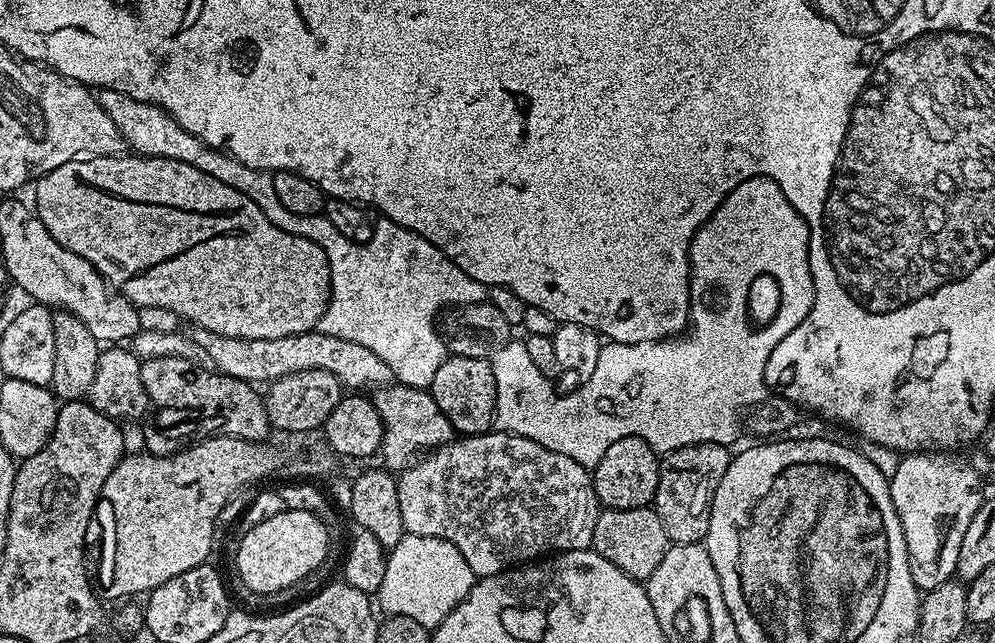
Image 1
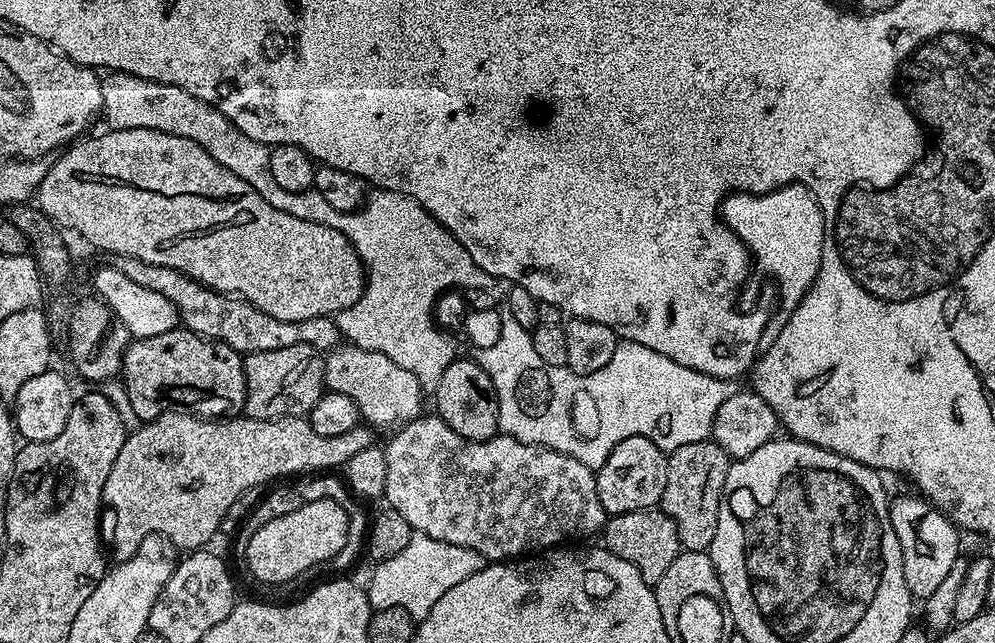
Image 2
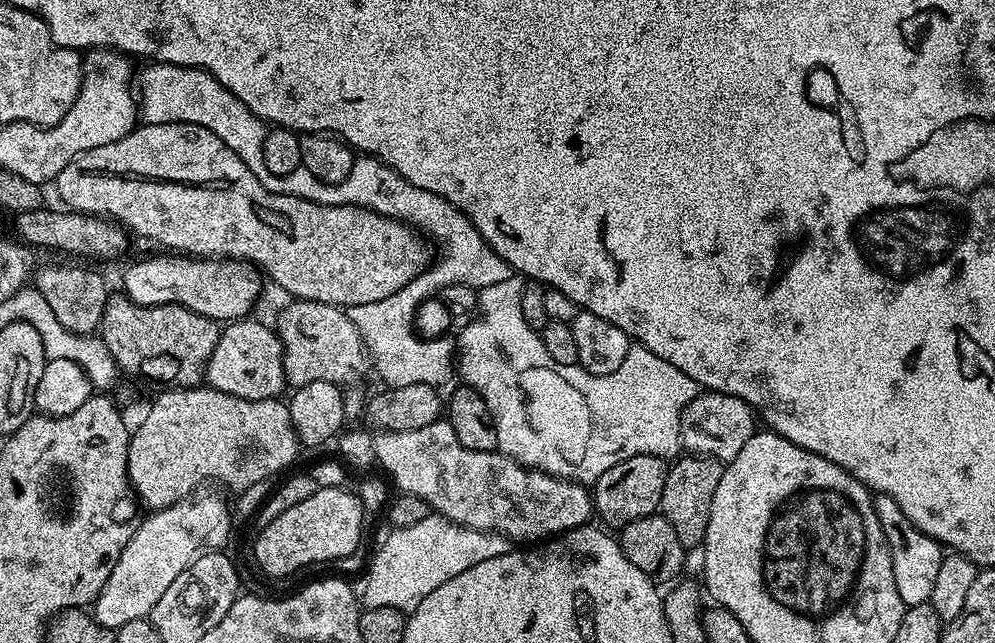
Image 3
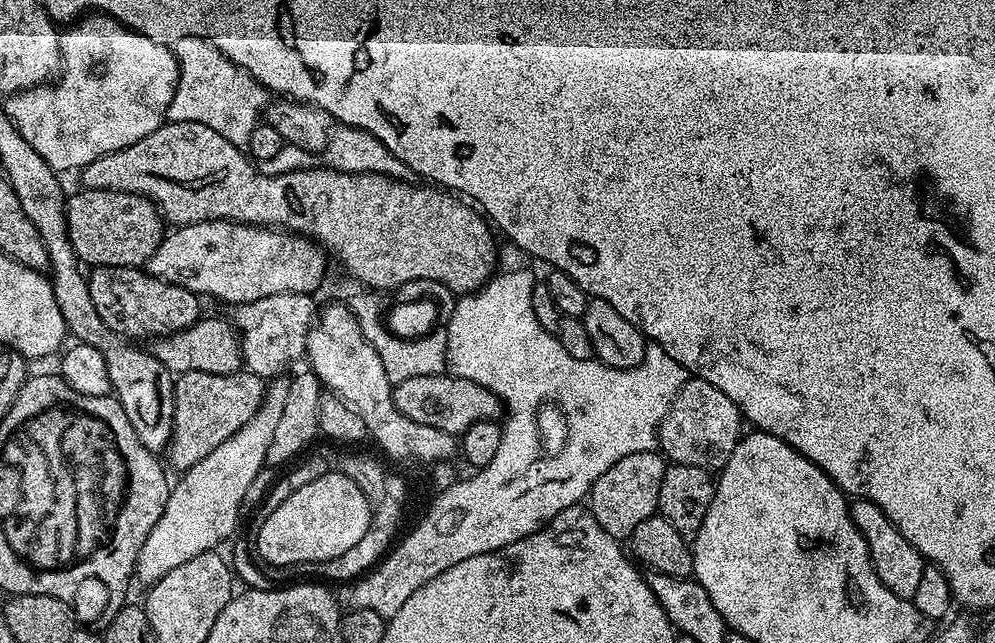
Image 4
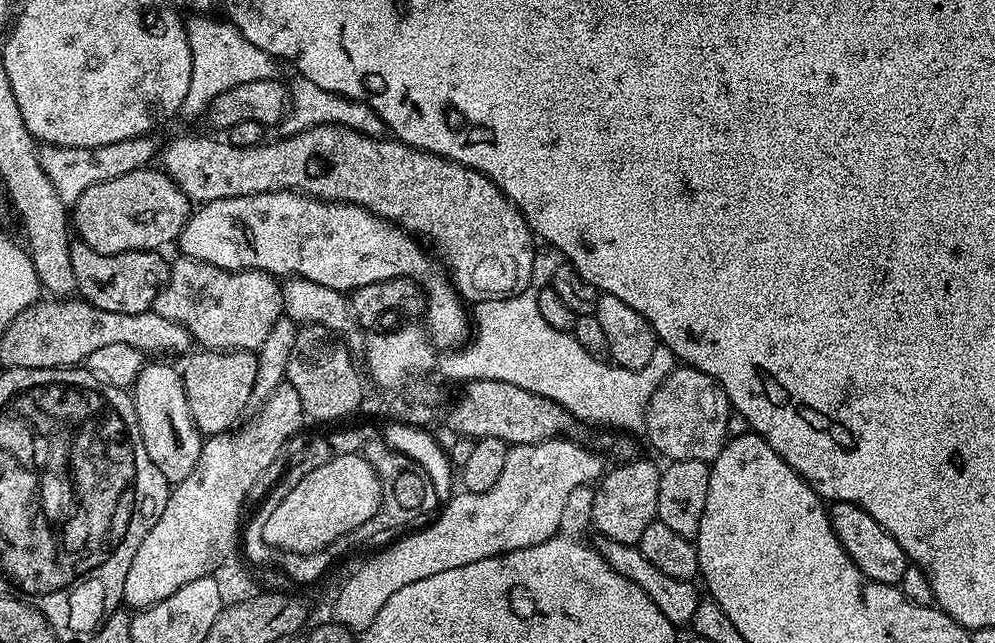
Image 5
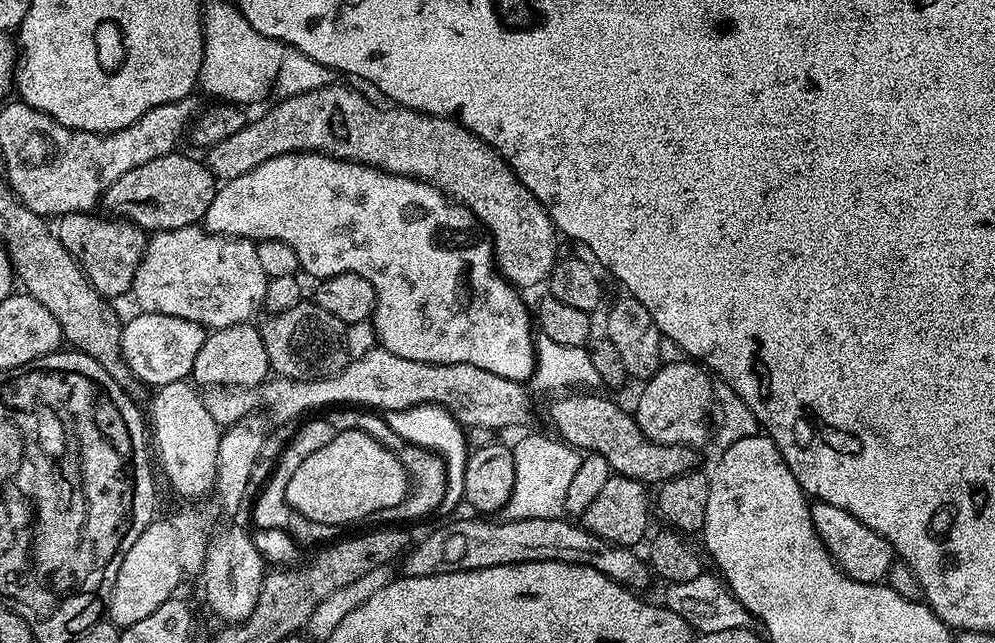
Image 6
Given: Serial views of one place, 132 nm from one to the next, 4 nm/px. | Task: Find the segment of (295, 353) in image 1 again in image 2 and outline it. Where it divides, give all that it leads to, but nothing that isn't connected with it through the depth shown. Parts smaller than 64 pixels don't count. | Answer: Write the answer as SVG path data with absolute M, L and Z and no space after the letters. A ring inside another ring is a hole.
M122 256L115 261L114 267L126 274L126 278L138 282L138 286L157 292L171 302L177 310L179 323L189 332L203 336L205 340L217 340L241 354L282 350L284 346L299 344L331 350L342 340L336 321L330 316L306 318L302 322L282 322L278 318L270 318L268 314L258 310L253 304L247 304L245 300L225 296L223 292L216 292L168 266L154 266Z

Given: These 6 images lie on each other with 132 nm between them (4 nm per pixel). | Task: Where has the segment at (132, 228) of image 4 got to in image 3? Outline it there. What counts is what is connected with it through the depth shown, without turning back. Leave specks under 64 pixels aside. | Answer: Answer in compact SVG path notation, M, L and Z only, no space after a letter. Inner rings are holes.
M41 206L33 212L15 213L15 235L33 249L53 248L56 252L69 252L72 256L89 256L92 260L116 260L127 250L130 236L124 225L102 216L87 216L71 210L59 211L51 212L48 206Z

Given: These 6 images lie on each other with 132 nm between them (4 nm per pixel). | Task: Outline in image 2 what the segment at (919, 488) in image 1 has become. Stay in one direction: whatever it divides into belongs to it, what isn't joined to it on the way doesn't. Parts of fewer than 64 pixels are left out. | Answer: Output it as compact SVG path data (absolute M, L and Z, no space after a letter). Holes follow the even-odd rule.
M916 494L893 499L889 503L888 513L890 514L890 522L894 526L894 534L898 534L898 546L902 546L902 570L906 574L906 586L913 598L923 602L930 594L934 594L934 590L938 590L938 585L944 581L946 574L950 574L954 562L961 559L961 529L952 523L952 519L946 513L940 512L933 504Z

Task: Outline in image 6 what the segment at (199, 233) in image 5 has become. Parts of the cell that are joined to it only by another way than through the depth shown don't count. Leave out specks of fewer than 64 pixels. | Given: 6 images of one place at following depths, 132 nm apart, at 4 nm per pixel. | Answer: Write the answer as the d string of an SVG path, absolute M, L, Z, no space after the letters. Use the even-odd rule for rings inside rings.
M291 152L270 158L262 162L262 166L254 166L254 170L238 178L223 181L216 189L214 202L210 202L202 224L215 236L235 236L253 242L280 240L283 244L290 244L300 268L316 276L315 278L337 276L343 272L353 272L366 278L376 295L376 309L372 311L371 323L379 347L385 348L390 354L398 354L398 358L410 358L414 362L427 364L469 364L517 382L531 381L537 371L533 317L528 317L528 308L520 301L521 293L494 267L492 241L487 231L470 209L462 207L425 180L416 180L412 176L393 176L390 172L381 172L373 165L356 164L352 160L335 160L332 156L322 155L321 152Z

